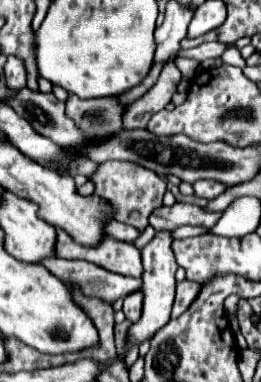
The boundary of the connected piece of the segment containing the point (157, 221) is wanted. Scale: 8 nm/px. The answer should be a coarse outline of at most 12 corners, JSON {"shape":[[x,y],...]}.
{"shape":[[176,202],[152,214],[156,232],[180,226],[212,230],[222,214]]}

